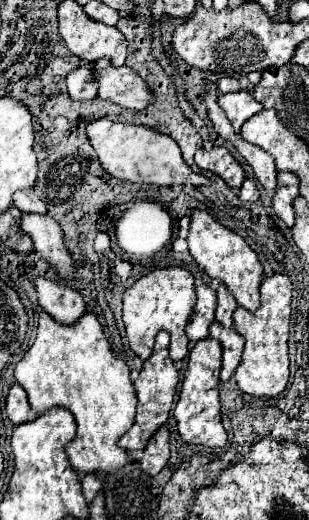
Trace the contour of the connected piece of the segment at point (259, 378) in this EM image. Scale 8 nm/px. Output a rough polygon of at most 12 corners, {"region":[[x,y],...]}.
{"region":[[289,276],[261,284],[261,306],[211,324],[223,382],[275,398],[289,382]]}

